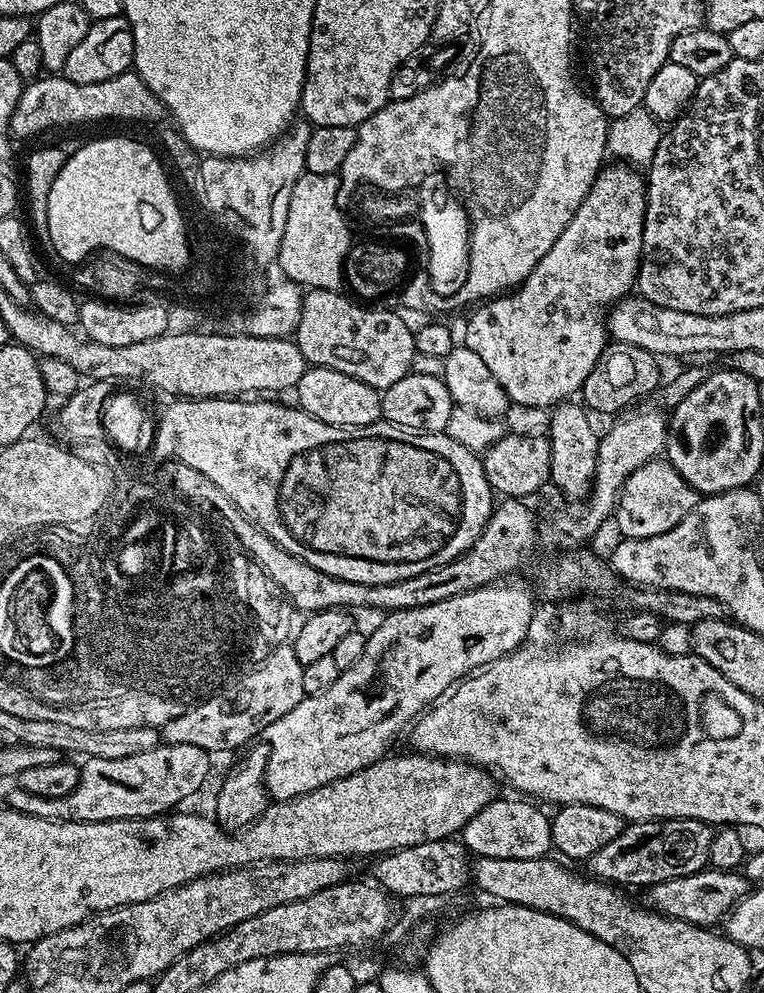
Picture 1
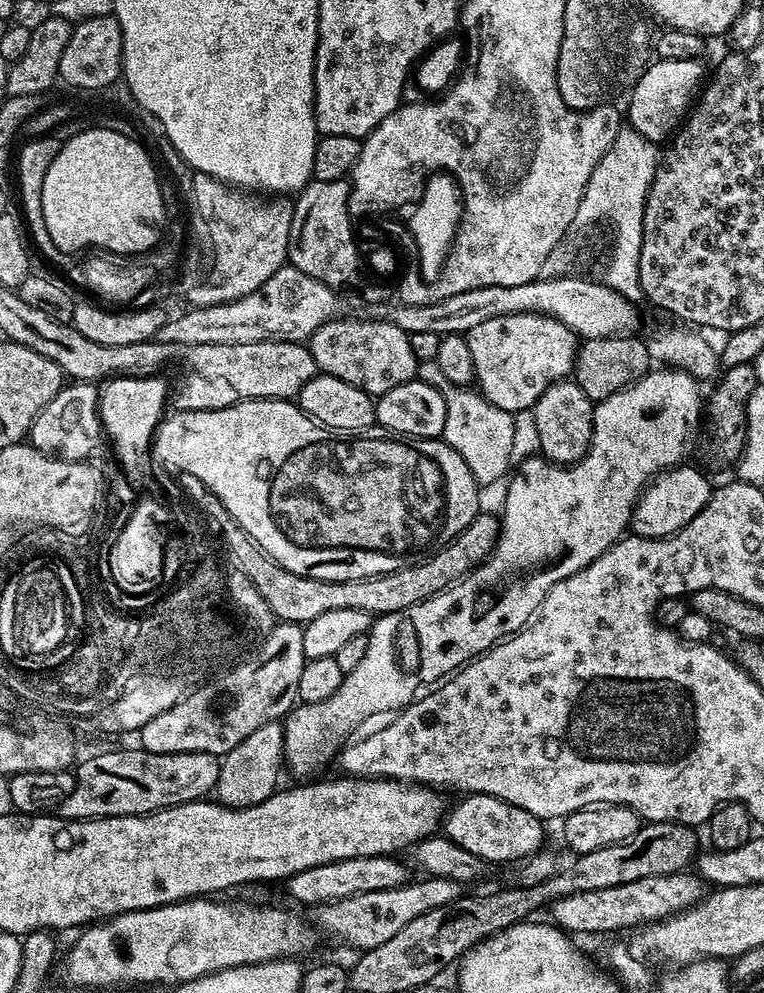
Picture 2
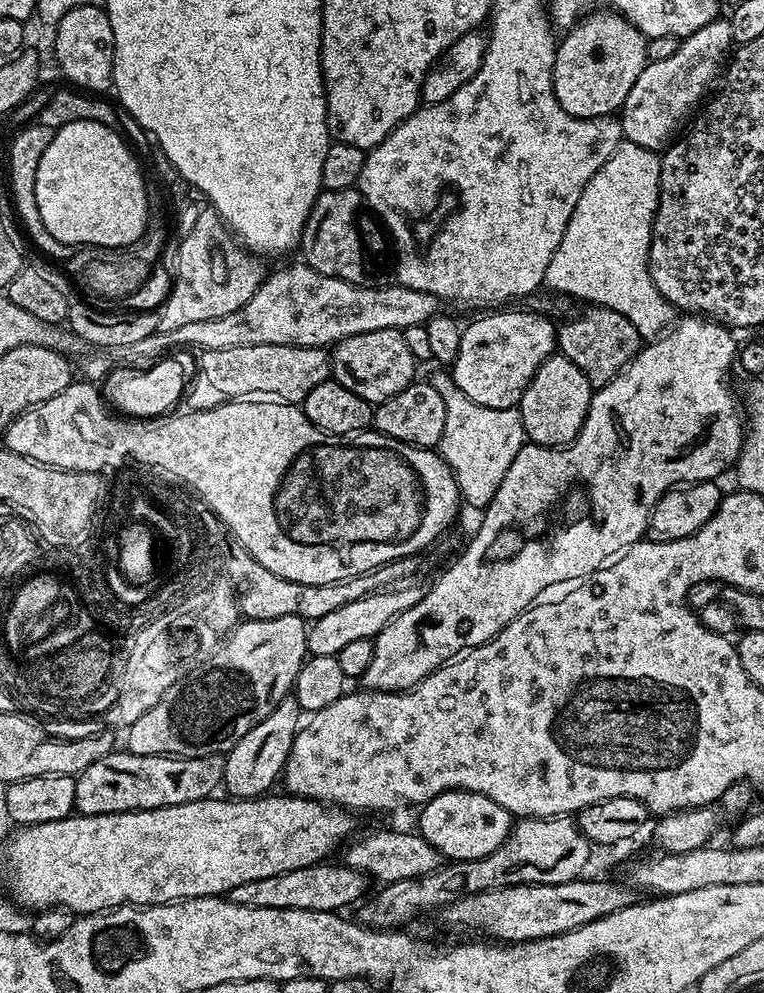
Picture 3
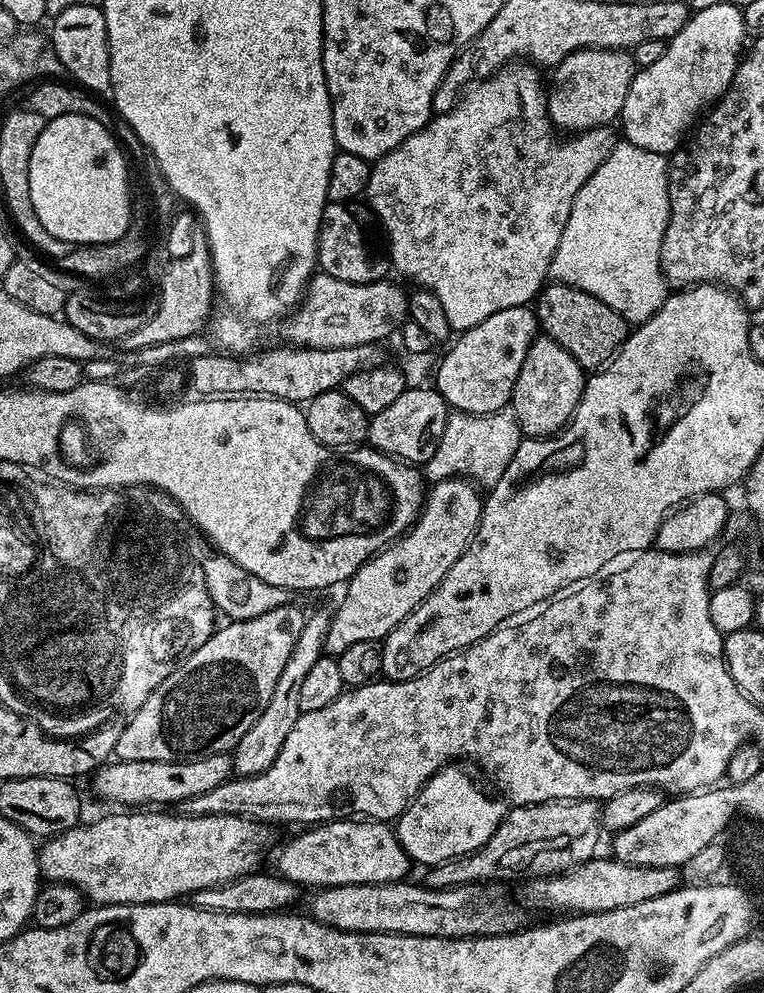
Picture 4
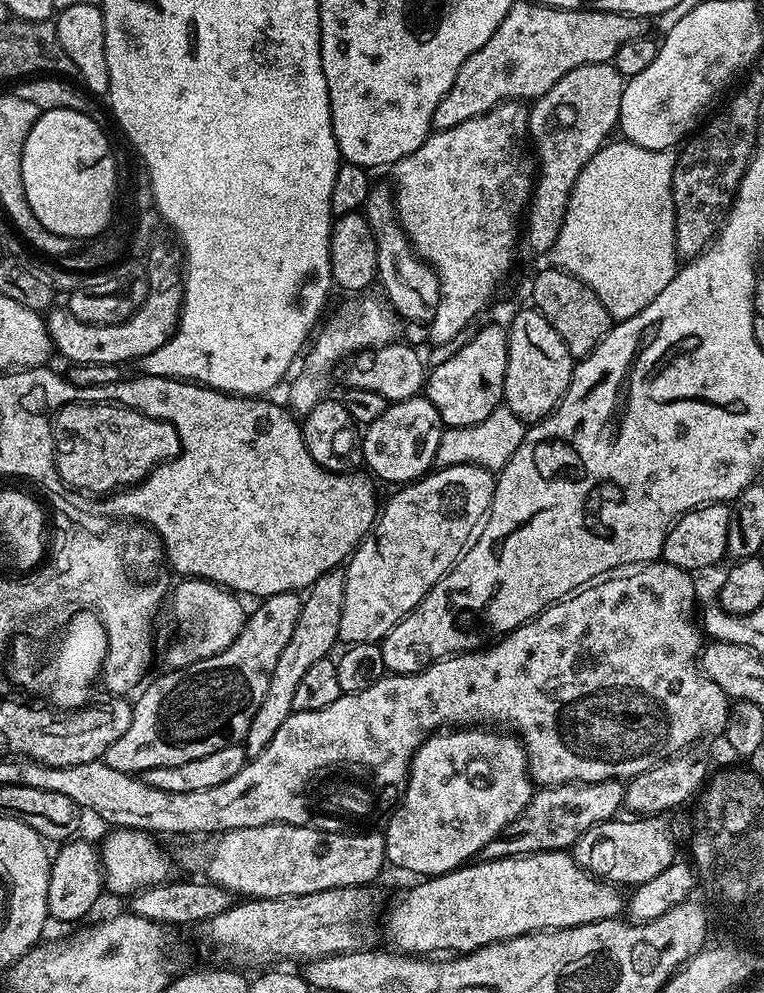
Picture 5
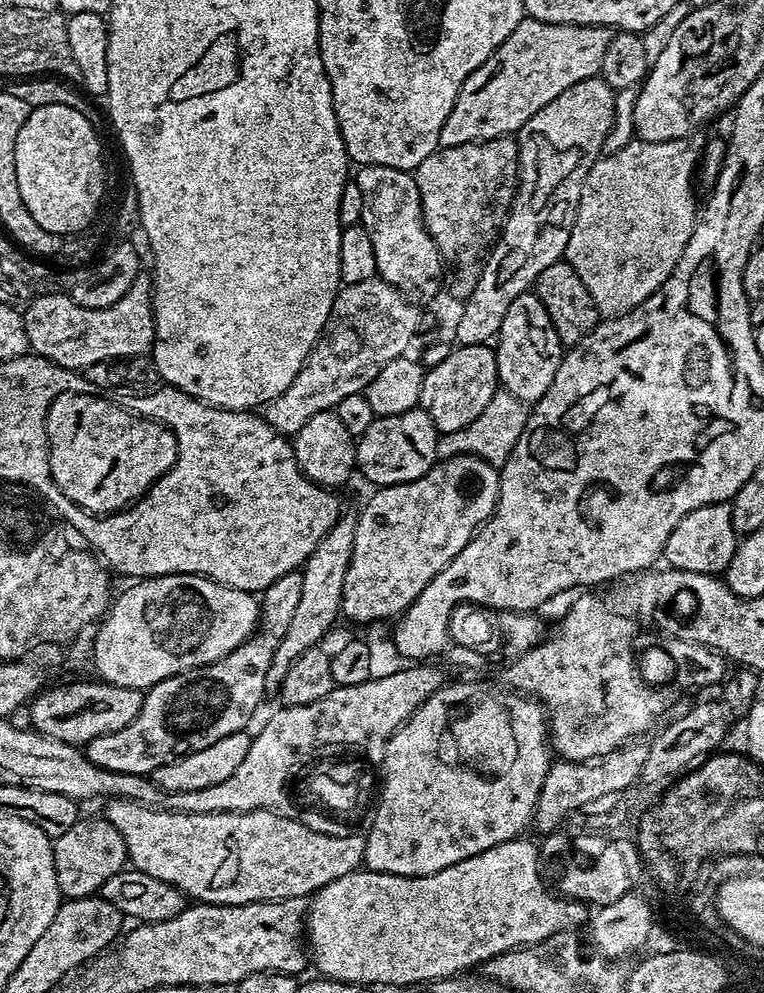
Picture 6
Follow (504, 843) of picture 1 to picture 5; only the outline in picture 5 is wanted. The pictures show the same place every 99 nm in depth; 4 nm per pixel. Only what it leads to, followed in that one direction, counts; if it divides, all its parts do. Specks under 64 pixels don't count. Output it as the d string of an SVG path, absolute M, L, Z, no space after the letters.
M464 726L459 730L441 730L428 737L420 745L418 751L412 755L412 763L408 765L408 783L402 789L404 797L400 800L400 805L396 808L396 813L388 820L388 825L382 828L384 834L384 845L388 855L387 863L396 868L401 868L404 872L417 872L417 877L431 878L441 876L447 872L452 872L455 868L461 867L473 858L479 857L480 851L484 849L499 832L532 801L534 791L534 781L528 774L528 757L524 754L524 745L520 743L515 735L503 736L500 730L485 730L480 726Z

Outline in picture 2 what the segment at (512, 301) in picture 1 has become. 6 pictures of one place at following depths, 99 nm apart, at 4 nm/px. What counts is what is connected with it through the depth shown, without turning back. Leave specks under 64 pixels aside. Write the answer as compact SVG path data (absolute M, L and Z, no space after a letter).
M537 312L506 314L498 318L490 318L490 322L482 322L474 326L474 330L466 334L466 339L472 365L476 371L474 384L480 395L485 396L494 406L513 414L527 413L555 380L565 379L573 371L578 347L576 333L562 326L562 322Z

